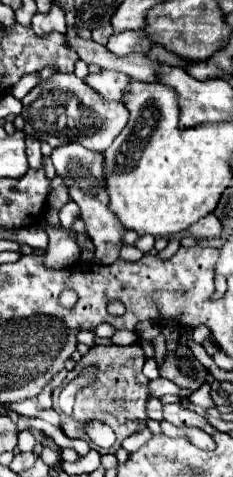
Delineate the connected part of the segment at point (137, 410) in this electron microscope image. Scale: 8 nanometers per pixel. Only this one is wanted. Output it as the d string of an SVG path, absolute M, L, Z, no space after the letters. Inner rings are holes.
M140 344L134 346L92 346L92 364L100 364L100 378L80 390L76 396L76 408L74 408L74 420L102 420L116 432L116 446L120 442L138 432L138 422L146 426L146 402L148 402L148 378L142 374L144 366L144 352ZM114 402L126 402L126 408L114 408Z

